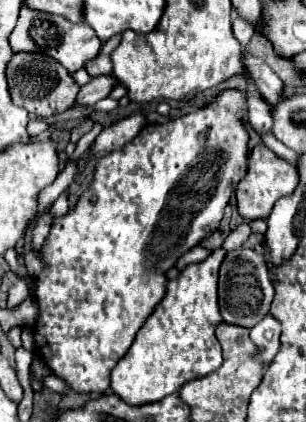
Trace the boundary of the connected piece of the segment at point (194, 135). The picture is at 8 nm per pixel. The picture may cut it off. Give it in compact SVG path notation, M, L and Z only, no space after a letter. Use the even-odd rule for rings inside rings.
M234 88L234 90L218 92L218 96L210 104L206 104L190 114L174 118L166 124L152 124L152 126L148 126L148 130L144 126L138 132L138 136L126 144L126 148L110 152L96 162L96 174L94 174L92 186L80 196L76 208L70 210L64 218L58 218L52 222L50 236L46 238L46 242L42 246L46 270L36 278L36 304L40 308L40 316L34 326L34 340L36 340L36 354L44 356L44 360L54 370L54 374L58 378L66 380L74 390L78 390L78 392L106 392L108 390L110 370L128 352L128 348L134 342L136 332L142 328L142 324L146 322L146 318L150 316L150 312L154 310L158 300L162 300L162 296L166 292L166 276L164 274L176 264L176 260L184 252L188 252L192 246L196 246L202 238L210 236L218 228L224 208L230 202L230 196L232 196L236 184L248 172L248 140L250 140L250 136L248 136L248 126L244 122L246 112L248 112L248 94Z

